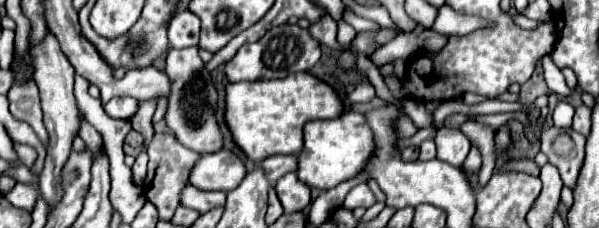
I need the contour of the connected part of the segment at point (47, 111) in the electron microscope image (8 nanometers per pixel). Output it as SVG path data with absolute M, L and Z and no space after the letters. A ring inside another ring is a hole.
M50 31L46 33L46 41L42 41L42 45L38 45L38 49L34 49L34 53L30 53L30 57L34 57L34 79L36 79L36 85L40 89L44 125L50 133L50 147L48 147L44 169L40 173L40 187L42 187L44 199L52 207L60 197L60 189L58 189L60 169L68 159L68 153L72 147L72 137L78 133L78 105L76 105L76 99L72 93L76 71L70 65L68 57L62 53L58 39L50 37Z

